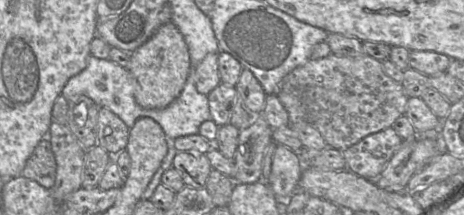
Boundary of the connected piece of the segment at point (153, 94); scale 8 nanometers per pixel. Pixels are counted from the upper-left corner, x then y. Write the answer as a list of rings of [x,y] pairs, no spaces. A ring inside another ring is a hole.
[[[172,21],[158,28],[143,45],[131,53],[128,71],[134,79],[134,98],[142,108],[163,109],[180,95],[190,72],[190,55],[181,32]]]

